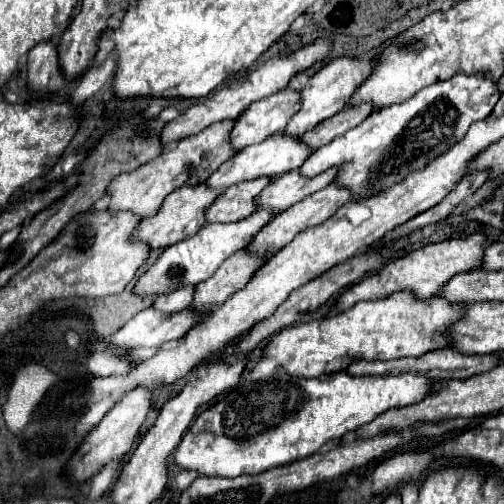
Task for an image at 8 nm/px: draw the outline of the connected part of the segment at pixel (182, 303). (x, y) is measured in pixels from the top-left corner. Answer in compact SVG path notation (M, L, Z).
M182 286L178 290L170 292L170 294L158 296L158 300L152 306L162 310L162 312L178 312L178 310L182 310L182 308L192 304L194 290L196 290L196 286Z

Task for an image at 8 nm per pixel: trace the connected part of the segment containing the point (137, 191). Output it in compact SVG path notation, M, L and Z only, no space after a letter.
M236 118L208 126L200 134L178 140L178 144L172 150L162 152L158 158L146 162L144 166L114 178L114 182L110 184L110 190L108 190L108 194L112 196L108 210L110 212L130 210L130 212L146 218L150 214L156 214L160 210L164 198L170 192L174 192L176 188L206 182L210 178L210 174L214 170L218 170L220 164L224 164L226 160L230 160L238 152L230 144L230 132L232 132L234 124L236 124Z

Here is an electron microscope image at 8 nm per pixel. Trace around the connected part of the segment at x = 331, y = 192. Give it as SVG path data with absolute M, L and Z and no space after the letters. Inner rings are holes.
M334 184L328 186L328 188L324 188L324 190L320 190L320 192L316 192L316 194L310 194L304 200L296 202L294 206L290 206L288 210L284 210L282 214L278 214L272 224L268 224L264 230L258 232L258 236L254 238L254 242L248 248L254 250L254 252L264 252L270 246L284 248L286 244L290 244L294 240L294 236L298 232L306 230L306 226L316 226L318 222L326 222L326 218L330 218L330 214L334 214L338 208L342 208L350 200L352 200L352 194L346 188L338 188Z

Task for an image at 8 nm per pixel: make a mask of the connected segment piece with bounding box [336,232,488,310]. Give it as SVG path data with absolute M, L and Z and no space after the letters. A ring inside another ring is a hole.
M474 232L470 236L458 236L452 240L438 242L438 244L426 244L420 250L412 250L412 252L408 252L396 260L386 262L386 266L380 272L376 272L374 276L366 276L364 280L360 280L352 288L348 288L340 296L336 308L348 310L356 302L388 298L390 294L400 292L400 290L412 290L420 298L432 298L444 288L444 284L448 284L448 280L452 276L456 276L460 272L470 272L470 270L482 266L486 242L488 242L488 236L484 232Z

